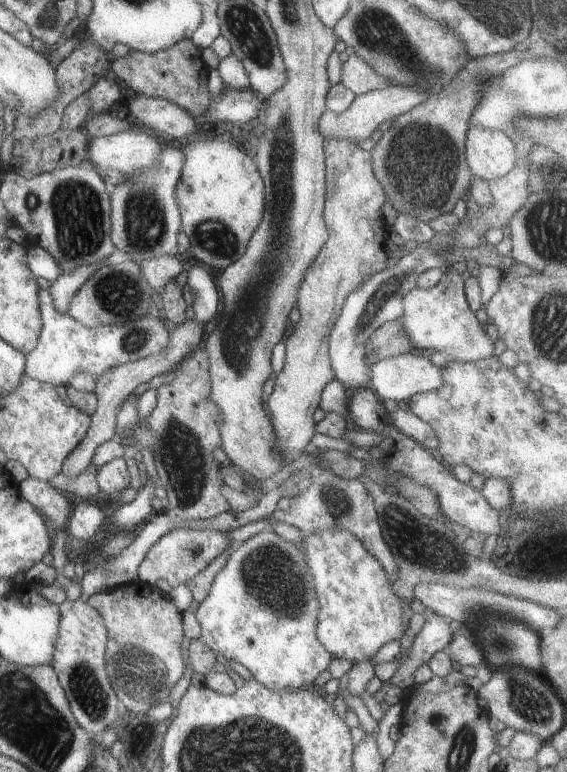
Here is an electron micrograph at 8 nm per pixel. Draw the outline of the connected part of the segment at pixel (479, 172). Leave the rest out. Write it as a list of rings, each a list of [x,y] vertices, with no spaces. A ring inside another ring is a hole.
[[[478,126],[469,128],[464,154],[471,176],[484,182],[506,176],[517,163],[515,144],[504,132]]]

